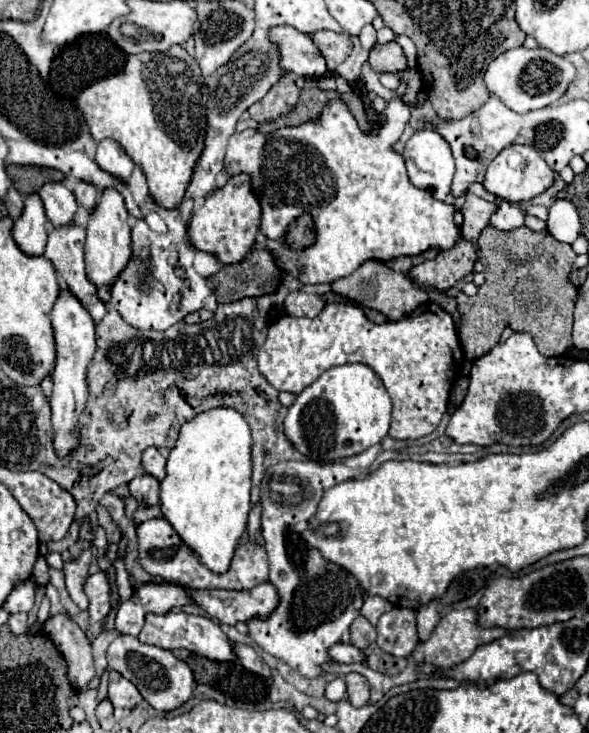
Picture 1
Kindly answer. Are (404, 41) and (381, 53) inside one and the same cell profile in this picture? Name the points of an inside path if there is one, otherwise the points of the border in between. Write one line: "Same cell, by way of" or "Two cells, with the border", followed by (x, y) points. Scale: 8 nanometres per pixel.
Two cells, with the border (395, 41), (402, 47), (402, 50), (404, 51), (404, 56), (406, 56), (407, 60), (407, 69)

